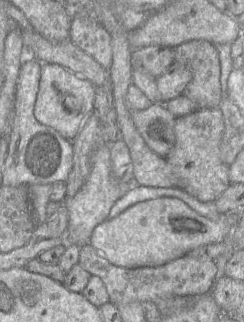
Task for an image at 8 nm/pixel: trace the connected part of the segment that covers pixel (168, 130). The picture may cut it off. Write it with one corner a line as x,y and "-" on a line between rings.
154,103
145,110
131,111
131,117
149,149
167,158
175,144
176,117
165,104

